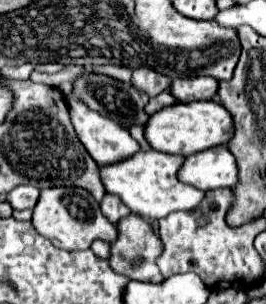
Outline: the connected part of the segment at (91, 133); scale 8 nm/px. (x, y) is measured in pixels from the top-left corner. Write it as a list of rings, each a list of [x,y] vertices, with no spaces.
[[[76,98],[66,100],[74,132],[98,166],[124,160],[140,150],[140,144],[130,136],[124,126],[110,118],[104,118],[96,110],[90,110],[88,106],[84,106],[84,102]]]

